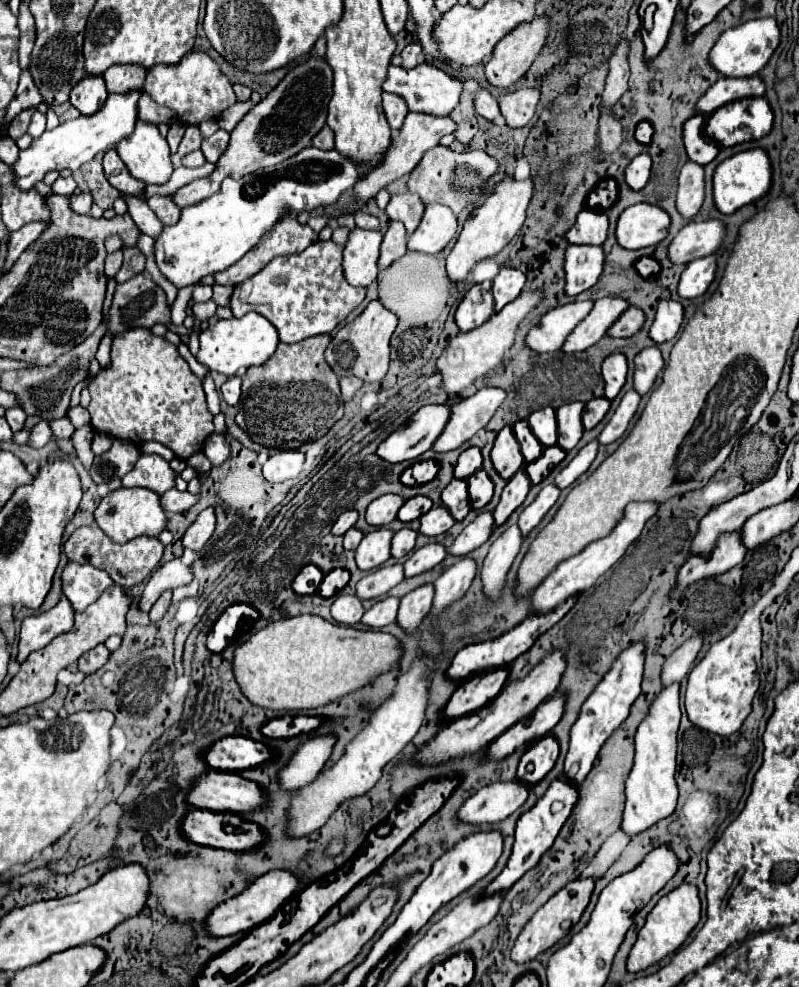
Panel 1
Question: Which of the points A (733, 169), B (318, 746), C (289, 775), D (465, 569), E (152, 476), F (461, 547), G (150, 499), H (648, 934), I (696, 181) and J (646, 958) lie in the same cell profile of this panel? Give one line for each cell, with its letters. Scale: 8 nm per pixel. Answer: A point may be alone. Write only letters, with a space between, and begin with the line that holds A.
A
B C
D
E
F
G
H J
I

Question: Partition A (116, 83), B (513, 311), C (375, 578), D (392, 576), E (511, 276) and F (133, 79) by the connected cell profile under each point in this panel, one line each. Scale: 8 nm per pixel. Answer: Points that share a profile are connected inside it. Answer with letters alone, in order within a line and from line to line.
A F
B
C D
E

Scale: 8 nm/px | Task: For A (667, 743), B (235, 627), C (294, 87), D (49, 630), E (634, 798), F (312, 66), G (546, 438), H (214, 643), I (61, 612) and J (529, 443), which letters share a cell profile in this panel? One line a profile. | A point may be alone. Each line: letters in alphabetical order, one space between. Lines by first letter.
A E
B H
C F
D I
G
J

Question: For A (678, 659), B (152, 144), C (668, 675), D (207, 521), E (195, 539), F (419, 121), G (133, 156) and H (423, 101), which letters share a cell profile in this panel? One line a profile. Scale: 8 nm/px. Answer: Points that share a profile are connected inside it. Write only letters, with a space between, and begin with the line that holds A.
A C
B G
D E
F
H

